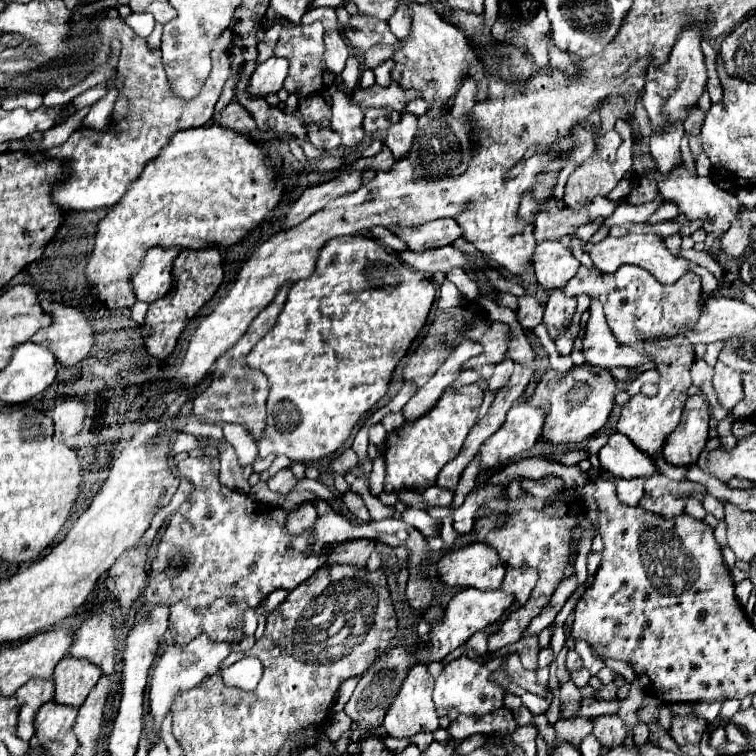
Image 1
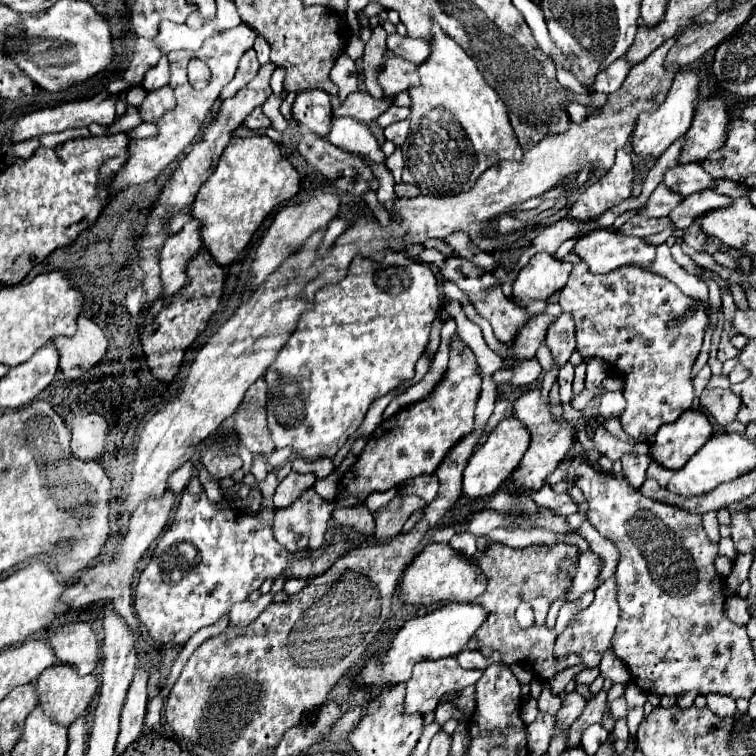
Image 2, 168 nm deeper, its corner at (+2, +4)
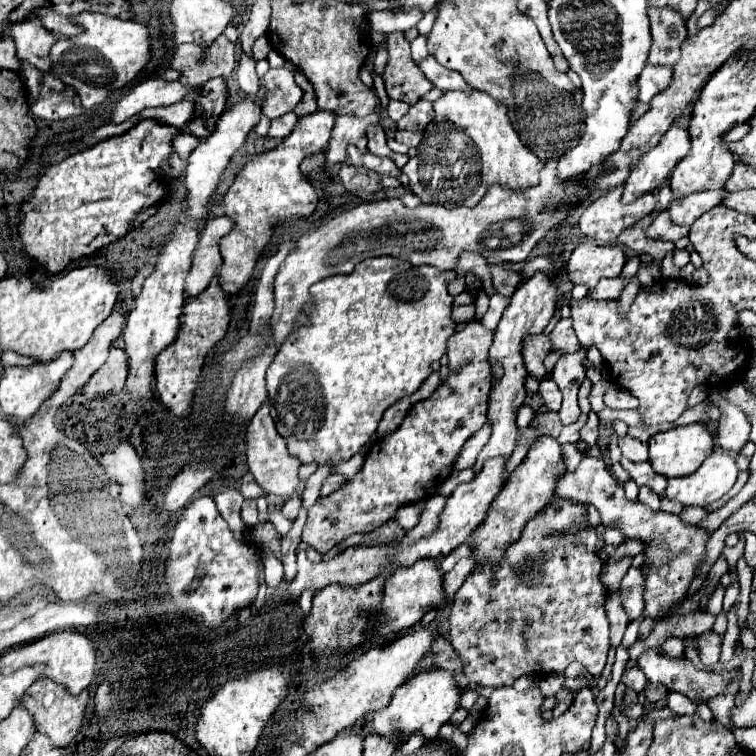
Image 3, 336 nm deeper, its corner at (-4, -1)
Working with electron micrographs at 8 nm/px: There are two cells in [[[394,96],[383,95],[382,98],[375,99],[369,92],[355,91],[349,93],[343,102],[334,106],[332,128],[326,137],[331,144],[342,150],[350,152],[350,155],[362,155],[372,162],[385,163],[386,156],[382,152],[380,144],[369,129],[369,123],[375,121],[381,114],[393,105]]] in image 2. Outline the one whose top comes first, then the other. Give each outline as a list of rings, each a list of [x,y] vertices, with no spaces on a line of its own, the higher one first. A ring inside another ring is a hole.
[[[355,91],[349,93],[343,102],[335,104],[333,115],[353,117],[369,125],[393,105],[393,99],[394,96],[391,95],[383,95],[382,98],[375,99],[367,91]]]
[[[334,116],[326,138],[331,144],[350,152],[350,155],[362,155],[372,162],[385,163],[386,156],[369,126],[353,117]]]

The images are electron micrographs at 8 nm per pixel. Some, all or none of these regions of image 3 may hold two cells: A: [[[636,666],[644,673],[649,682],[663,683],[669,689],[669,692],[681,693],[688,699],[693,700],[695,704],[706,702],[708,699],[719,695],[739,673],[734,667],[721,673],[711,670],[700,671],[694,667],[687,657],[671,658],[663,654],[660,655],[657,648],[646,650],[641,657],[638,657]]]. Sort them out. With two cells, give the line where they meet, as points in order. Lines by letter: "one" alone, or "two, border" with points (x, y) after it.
A: one

